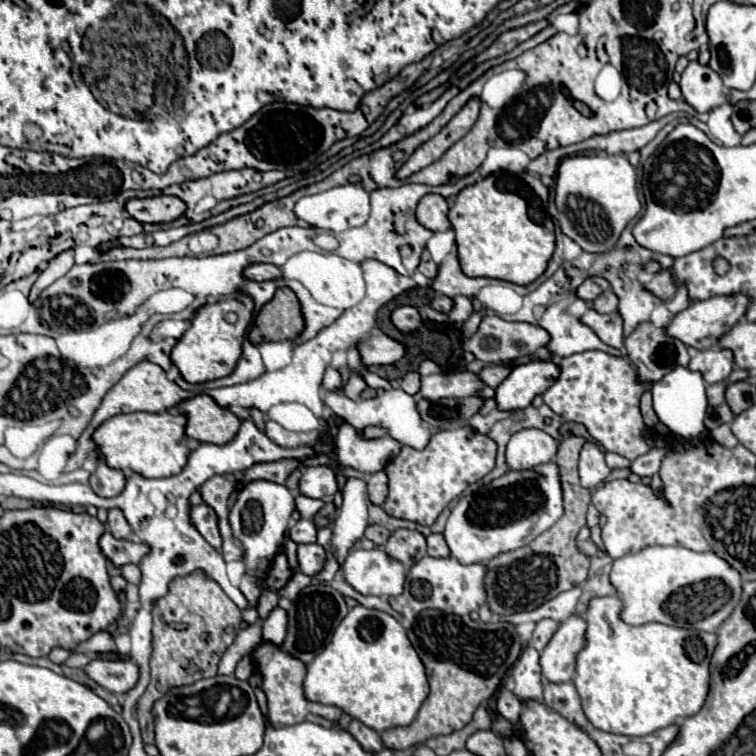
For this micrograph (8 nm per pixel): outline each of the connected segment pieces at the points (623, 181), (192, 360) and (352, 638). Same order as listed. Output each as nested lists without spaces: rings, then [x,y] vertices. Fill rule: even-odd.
[[[623,153],[613,157],[579,155],[563,159],[557,171],[555,193],[561,231],[589,253],[611,251],[621,231],[641,211],[641,203],[637,199],[635,167]]]
[[[241,293],[239,299],[231,297],[225,301],[207,303],[201,309],[197,309],[191,327],[183,333],[183,337],[171,351],[171,361],[179,367],[183,379],[189,383],[203,383],[229,375],[241,357],[241,343],[245,339],[251,315],[253,315],[253,299],[245,293]],[[227,313],[237,313],[239,315],[237,323],[227,323],[225,321]]]
[[[357,605],[339,623],[331,643],[307,665],[303,691],[309,701],[335,705],[381,733],[413,723],[427,697],[427,675],[401,623],[383,611]]]

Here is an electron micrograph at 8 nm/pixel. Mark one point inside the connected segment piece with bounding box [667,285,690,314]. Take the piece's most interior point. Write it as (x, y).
(681, 301)

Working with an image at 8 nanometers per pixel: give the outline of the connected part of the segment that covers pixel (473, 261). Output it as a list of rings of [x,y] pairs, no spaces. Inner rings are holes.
[[[497,173],[467,185],[449,211],[463,273],[467,277],[491,277],[515,285],[535,281],[547,269],[555,247],[547,199],[549,189],[531,173]]]

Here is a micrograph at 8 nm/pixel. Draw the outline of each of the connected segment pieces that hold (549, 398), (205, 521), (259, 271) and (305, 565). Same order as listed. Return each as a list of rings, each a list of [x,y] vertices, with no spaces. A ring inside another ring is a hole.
[[[585,351],[571,357],[563,357],[557,361],[559,377],[553,381],[553,385],[541,395],[543,401],[549,405],[553,413],[557,413],[563,421],[575,421],[583,423],[589,431],[589,435],[605,447],[605,451],[617,453],[617,455],[643,455],[653,449],[653,439],[645,437],[645,423],[639,413],[639,399],[645,389],[651,385],[639,385],[635,381],[635,369],[627,361],[627,357],[615,357],[603,351]]]
[[[197,505],[191,509],[191,523],[199,529],[199,533],[203,533],[203,537],[215,545],[217,549],[221,549],[223,539],[219,535],[219,525],[217,525],[217,513],[209,507],[209,505]]]
[[[249,265],[243,271],[243,277],[251,281],[271,281],[279,277],[279,269],[275,265]]]
[[[311,543],[311,545],[299,545],[297,547],[297,561],[299,561],[299,567],[297,571],[305,573],[305,575],[315,575],[319,573],[323,567],[325,567],[325,559],[327,559],[327,553],[321,545],[317,543]]]

